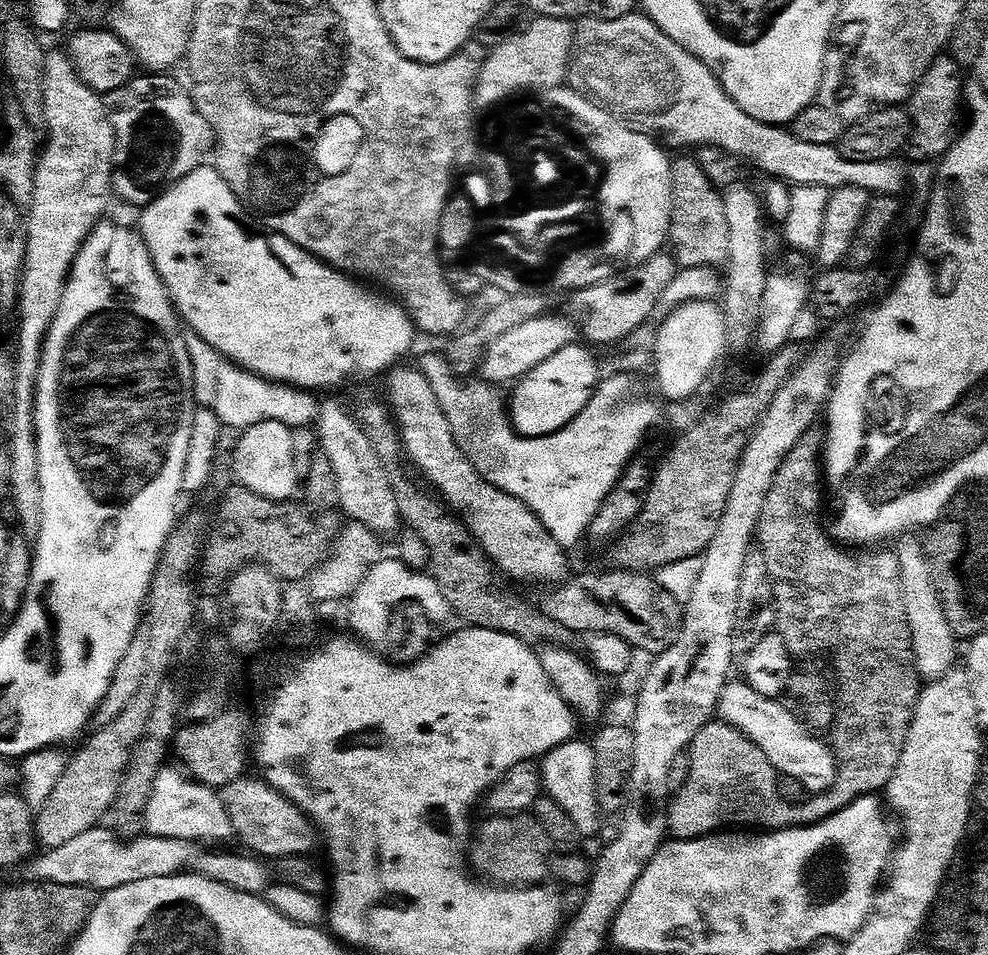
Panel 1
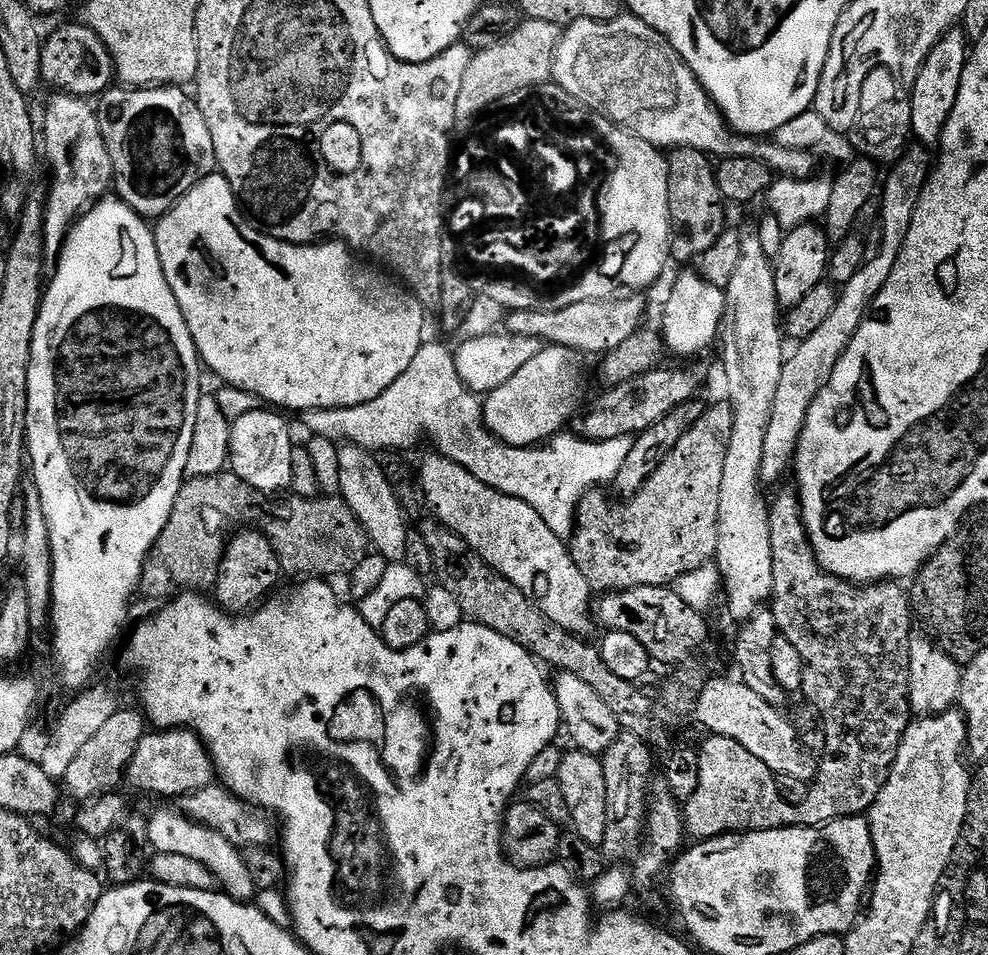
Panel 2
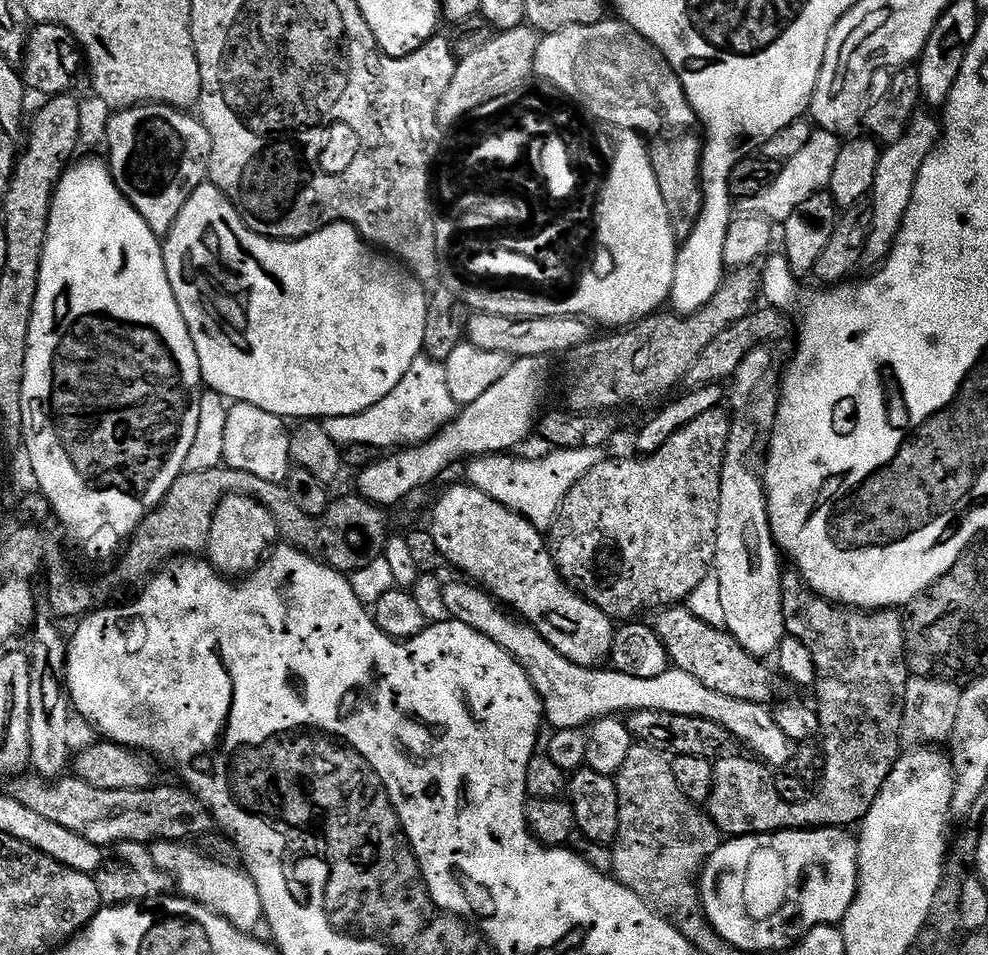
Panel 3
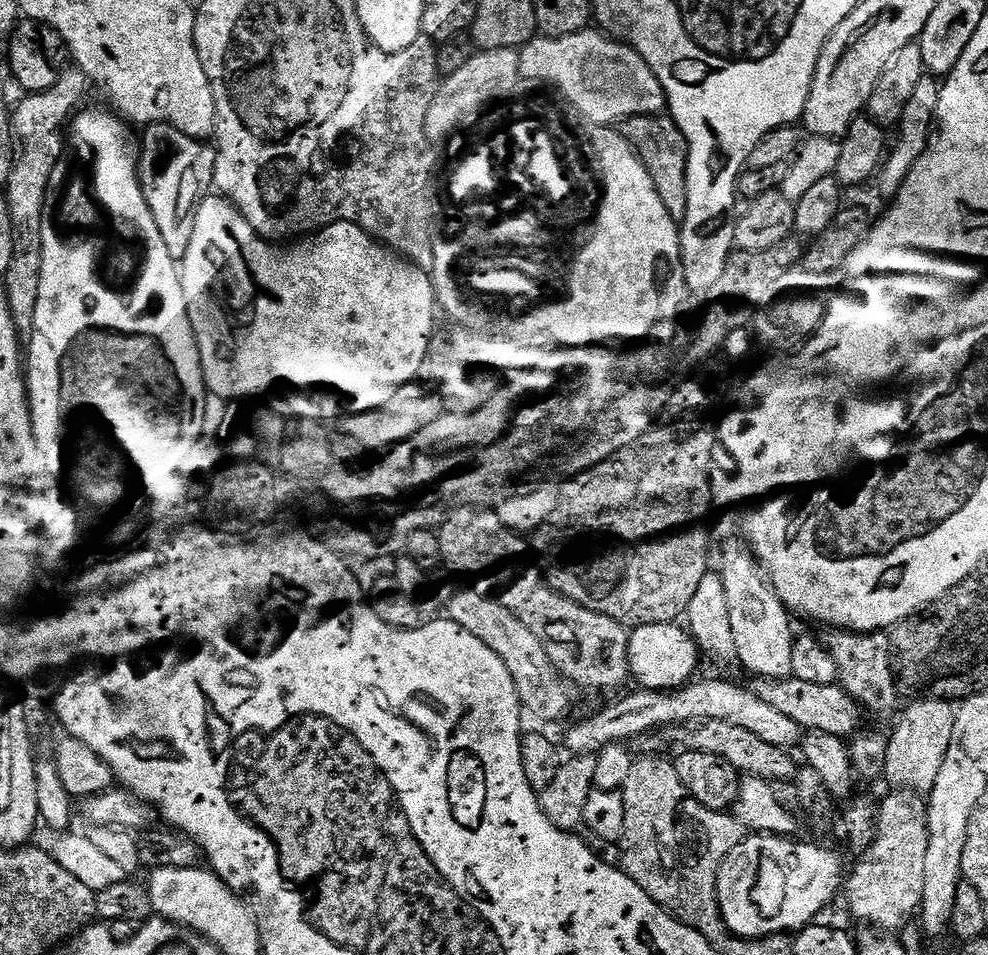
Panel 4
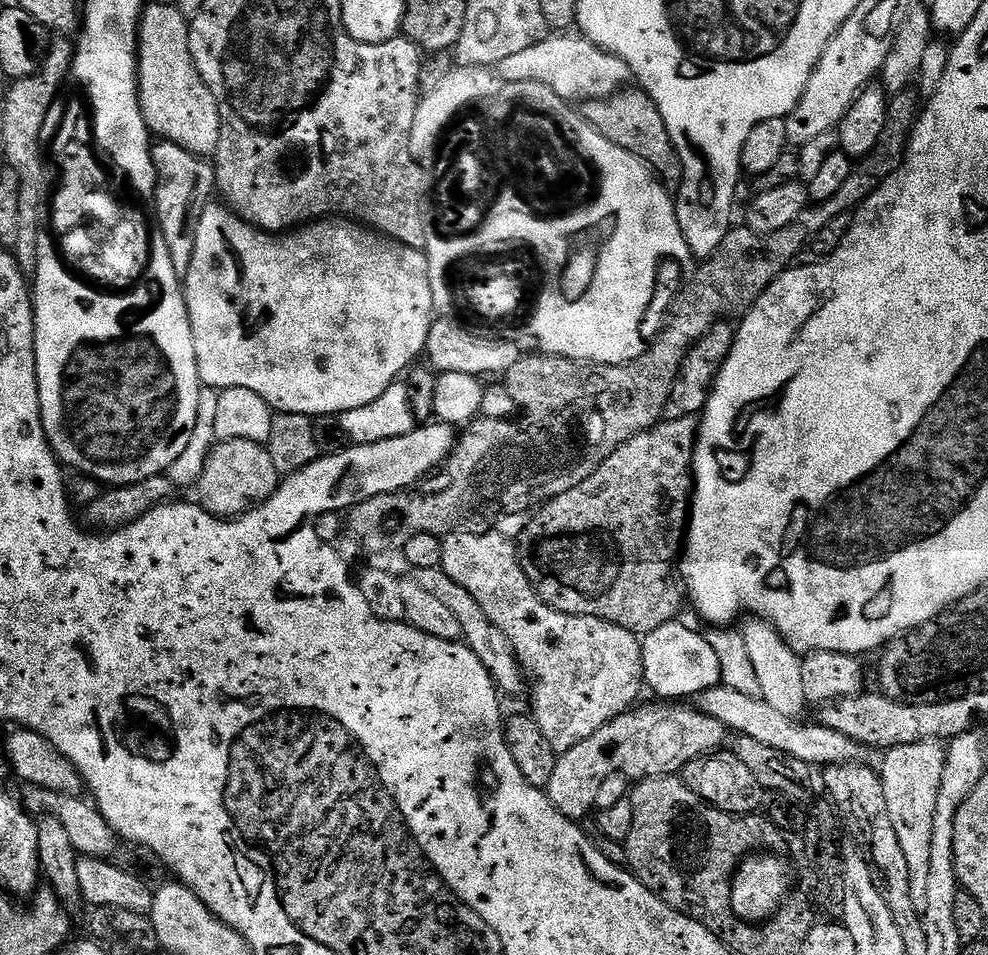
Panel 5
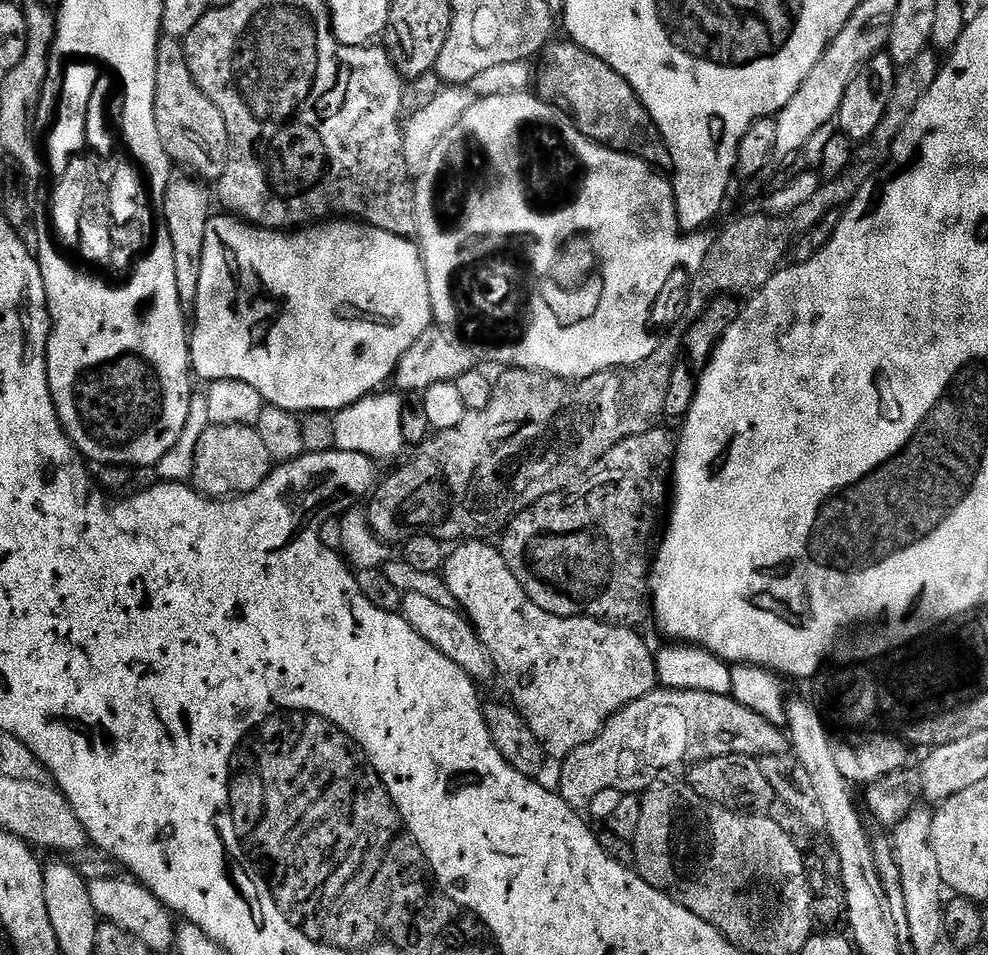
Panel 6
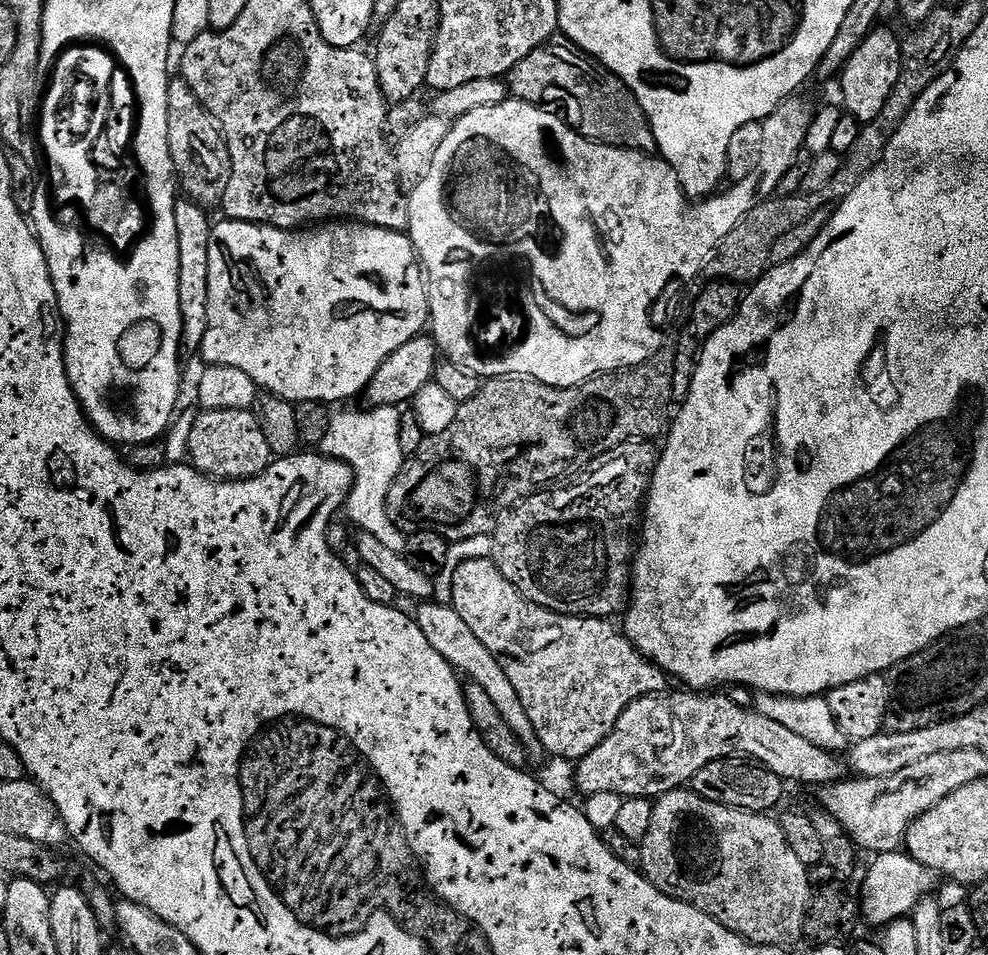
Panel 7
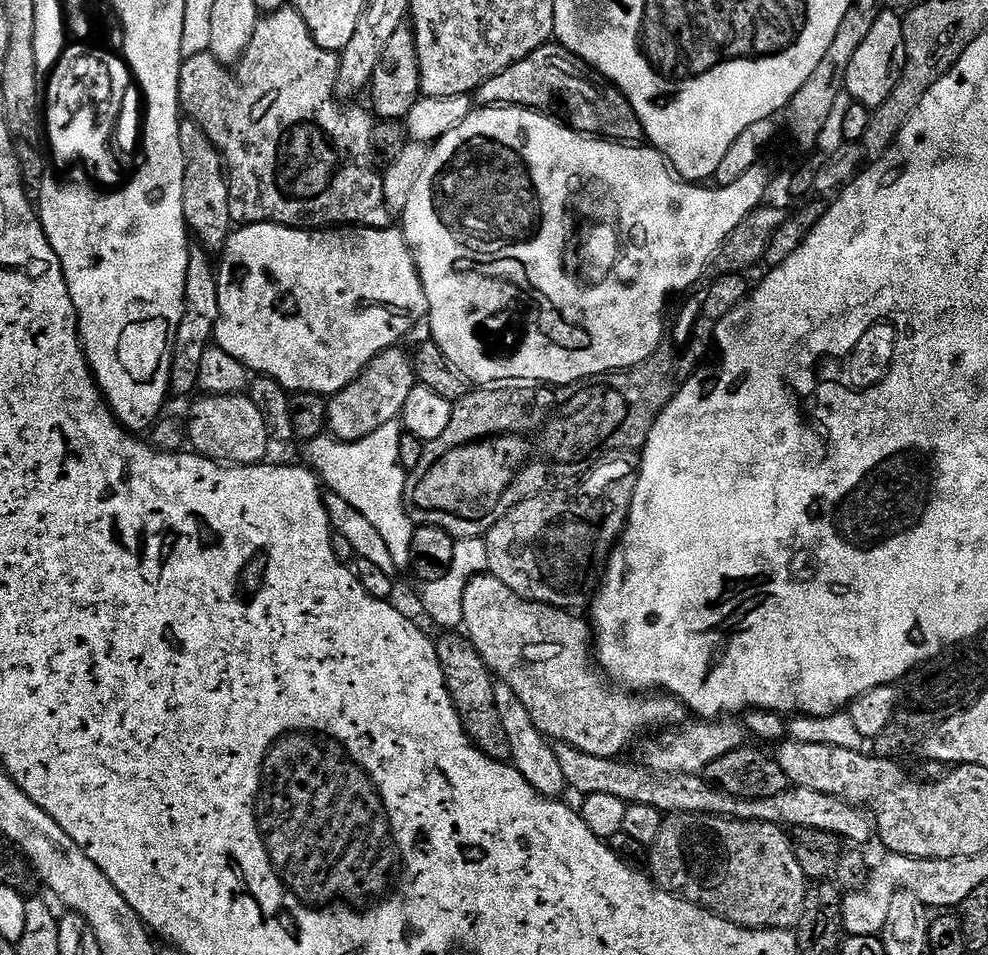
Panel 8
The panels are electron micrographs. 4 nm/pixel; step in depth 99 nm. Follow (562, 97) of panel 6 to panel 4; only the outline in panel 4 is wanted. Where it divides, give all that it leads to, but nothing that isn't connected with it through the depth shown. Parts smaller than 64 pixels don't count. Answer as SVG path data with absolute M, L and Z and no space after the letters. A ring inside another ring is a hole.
M671 115L629 116L619 125L618 131L624 135L626 142L636 151L640 161L650 174L650 182L654 182L654 190L658 190L658 198L662 198L662 206L677 222L683 220L686 212L686 166L688 165L688 143L672 121Z

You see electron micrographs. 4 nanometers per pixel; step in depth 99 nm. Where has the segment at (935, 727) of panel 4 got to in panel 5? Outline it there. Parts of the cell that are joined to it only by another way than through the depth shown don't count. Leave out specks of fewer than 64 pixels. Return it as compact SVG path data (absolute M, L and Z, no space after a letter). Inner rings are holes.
M935 740L914 742L910 746L889 748L883 753L884 765L878 771L882 790L886 790L886 807L890 810L890 822L894 822L894 834L898 834L898 842L902 845L902 854L906 858L906 867L910 870L910 898L914 898L914 906L923 909L926 906L926 877L930 874L930 842L934 839L934 806L938 802L938 786L942 782L942 770L946 748Z

